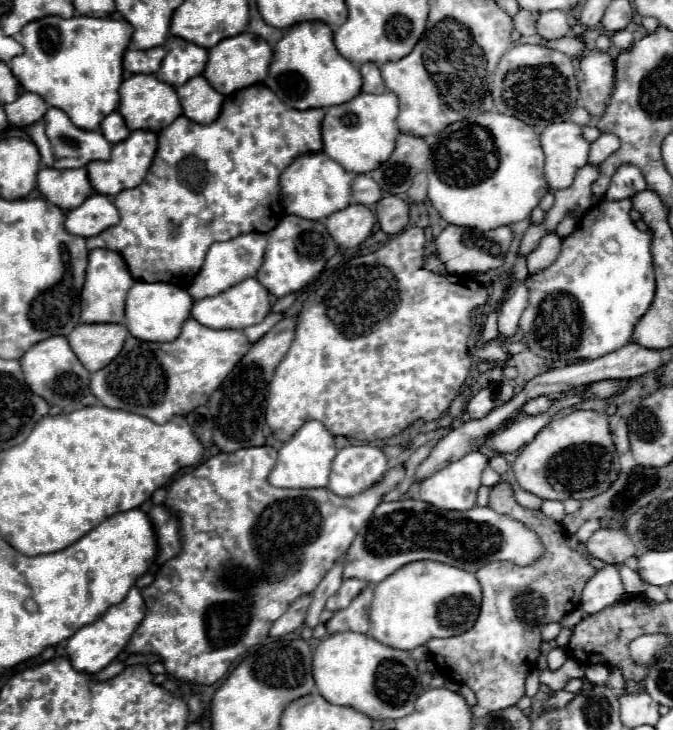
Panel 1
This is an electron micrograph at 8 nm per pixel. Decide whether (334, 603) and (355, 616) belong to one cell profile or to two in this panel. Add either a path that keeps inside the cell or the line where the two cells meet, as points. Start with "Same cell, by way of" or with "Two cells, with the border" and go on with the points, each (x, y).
Two cells, with the border (333, 613), (348, 607), (348, 605), (355, 599), (355, 596), (358, 596), (366, 588), (366, 585), (368, 583)

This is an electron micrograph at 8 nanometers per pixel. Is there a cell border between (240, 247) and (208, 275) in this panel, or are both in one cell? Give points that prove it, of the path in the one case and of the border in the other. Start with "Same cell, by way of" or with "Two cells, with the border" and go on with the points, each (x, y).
Same cell, by way of (218, 253)

